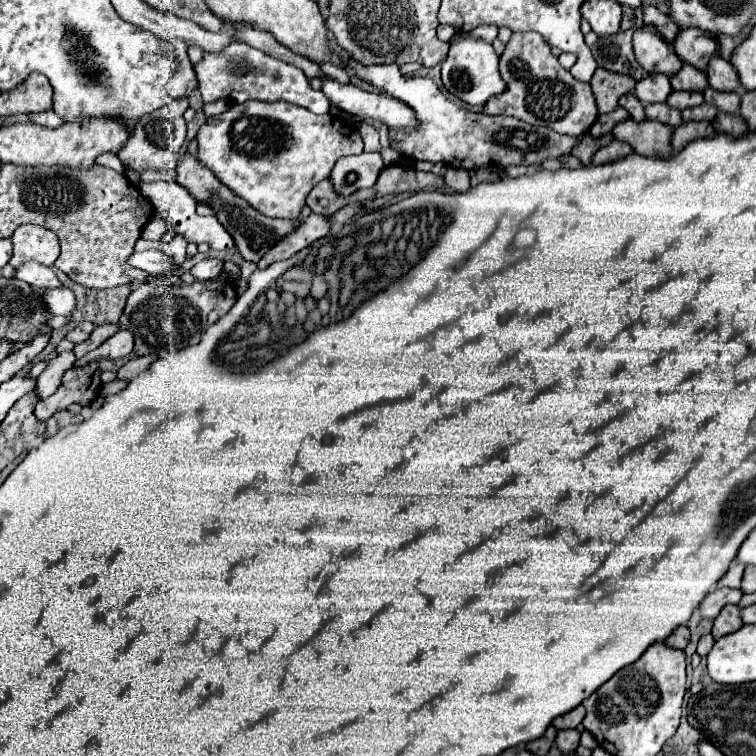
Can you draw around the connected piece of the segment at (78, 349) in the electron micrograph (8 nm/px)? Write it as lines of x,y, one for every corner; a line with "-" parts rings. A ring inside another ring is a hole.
102,324
102,326
96,326
88,340
84,340
82,344
76,344
76,346
74,346
76,358
82,358
82,356
88,354
90,350
98,348
102,342
106,342
106,340
108,340
112,334
116,334
116,332
118,332
118,326
116,326
116,324

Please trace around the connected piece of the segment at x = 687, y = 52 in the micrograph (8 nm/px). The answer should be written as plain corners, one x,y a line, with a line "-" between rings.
696,28
680,30
680,38
674,42
674,50
684,64
690,64
702,72
706,72
706,66
714,56
720,56
720,44
716,36

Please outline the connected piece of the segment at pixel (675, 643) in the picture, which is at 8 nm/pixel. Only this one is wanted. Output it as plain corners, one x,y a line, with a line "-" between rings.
684,624
678,626
678,628
666,638
666,644
668,644
668,646
680,648
680,650
684,650
688,642
690,642
690,630
688,630
688,626
684,626

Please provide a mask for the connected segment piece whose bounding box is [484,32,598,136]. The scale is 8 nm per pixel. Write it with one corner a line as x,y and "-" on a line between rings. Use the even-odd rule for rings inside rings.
536,32
512,34
504,54
500,56
500,74
506,82
506,90
486,102
486,114
508,114
528,124
552,126
552,130
572,136
586,134
592,122
598,118
590,84
578,82
563,68
558,57
550,52
550,46

